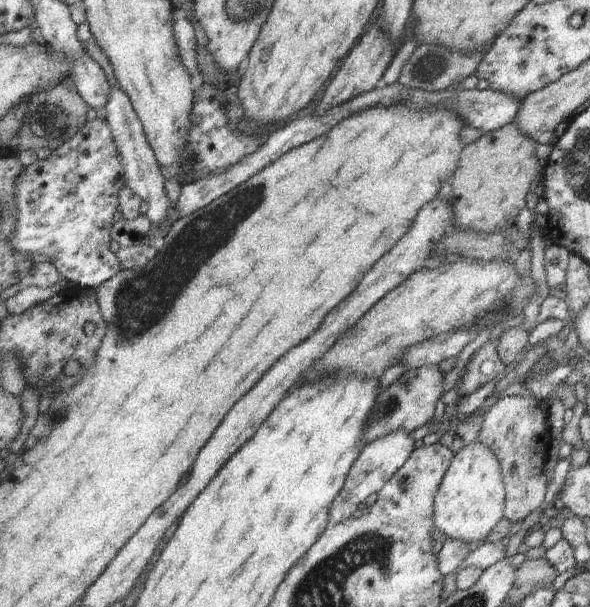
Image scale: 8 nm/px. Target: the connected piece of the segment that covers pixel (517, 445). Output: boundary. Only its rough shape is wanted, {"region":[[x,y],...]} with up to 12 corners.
{"region":[[502,396],[478,441],[502,464],[505,518],[545,503],[548,414]]}

